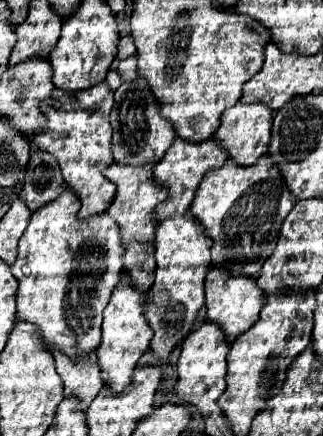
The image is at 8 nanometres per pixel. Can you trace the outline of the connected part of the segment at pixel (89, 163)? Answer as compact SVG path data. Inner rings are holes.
M106 82L96 84L94 88L82 90L78 94L62 94L58 108L42 104L42 112L48 120L48 128L34 138L34 144L50 152L62 170L62 178L66 186L80 198L80 218L102 214L116 198L116 186L106 180L102 174L104 168L112 164L112 128L110 128L110 110L114 98Z

